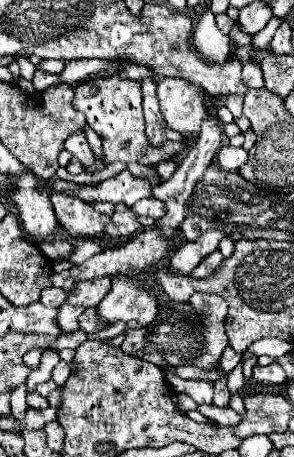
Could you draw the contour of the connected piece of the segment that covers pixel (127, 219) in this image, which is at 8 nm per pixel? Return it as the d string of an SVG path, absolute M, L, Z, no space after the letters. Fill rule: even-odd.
M115 205L115 213L111 221L105 227L105 233L109 237L131 237L137 231L141 231L141 223L133 215L133 211L127 205Z

